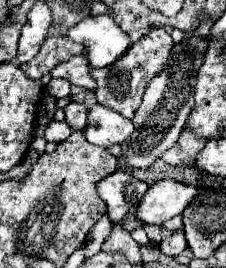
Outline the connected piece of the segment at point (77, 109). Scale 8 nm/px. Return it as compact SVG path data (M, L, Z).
M73 101L65 107L65 121L71 125L71 129L83 131L87 127L87 113L89 113L89 109L83 103Z

